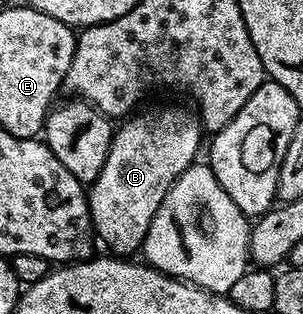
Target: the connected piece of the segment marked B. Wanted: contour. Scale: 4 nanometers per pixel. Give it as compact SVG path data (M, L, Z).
M160 106L145 114L133 113L119 123L106 164L102 164L98 180L91 182L86 190L95 237L99 241L101 238L113 255L132 256L143 247L154 212L158 212L162 200L166 200L166 192L170 192L178 176L197 161L202 123L189 110Z

